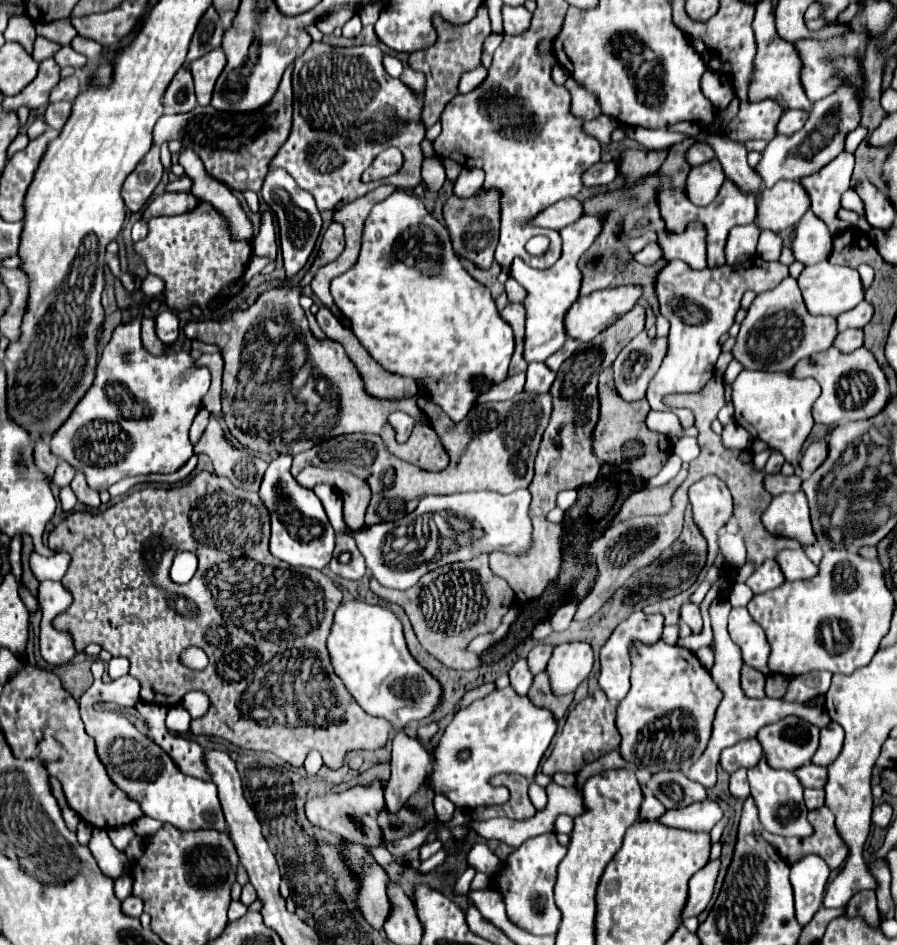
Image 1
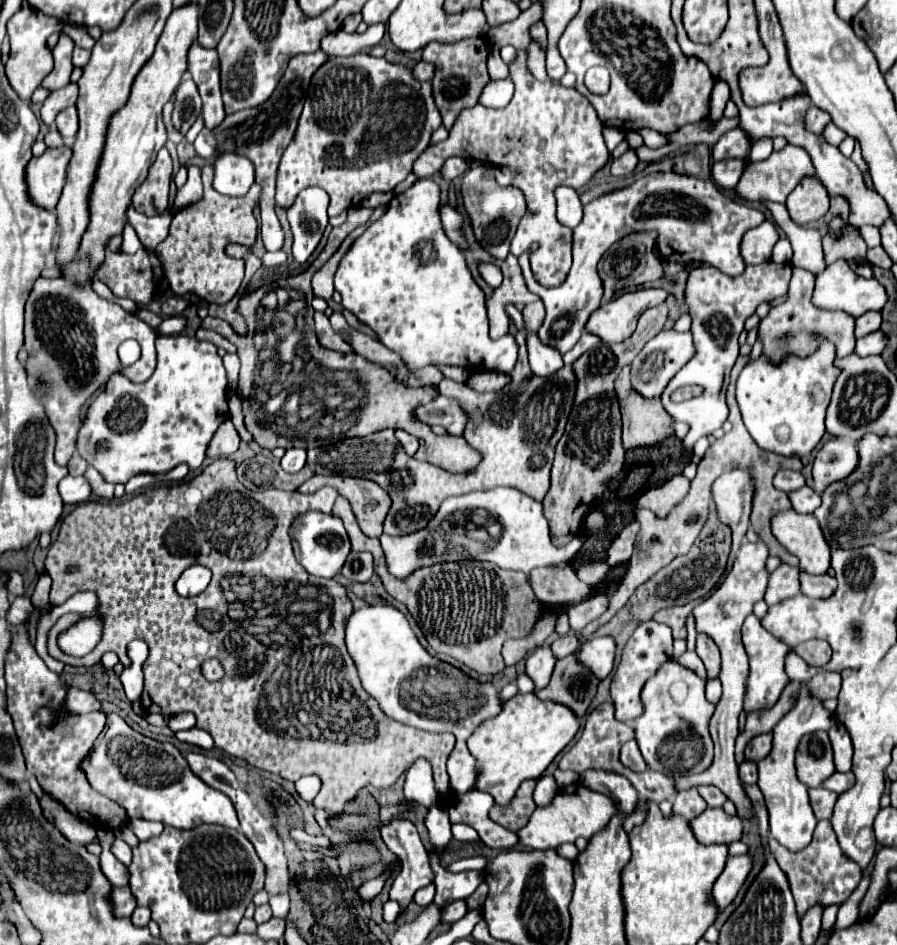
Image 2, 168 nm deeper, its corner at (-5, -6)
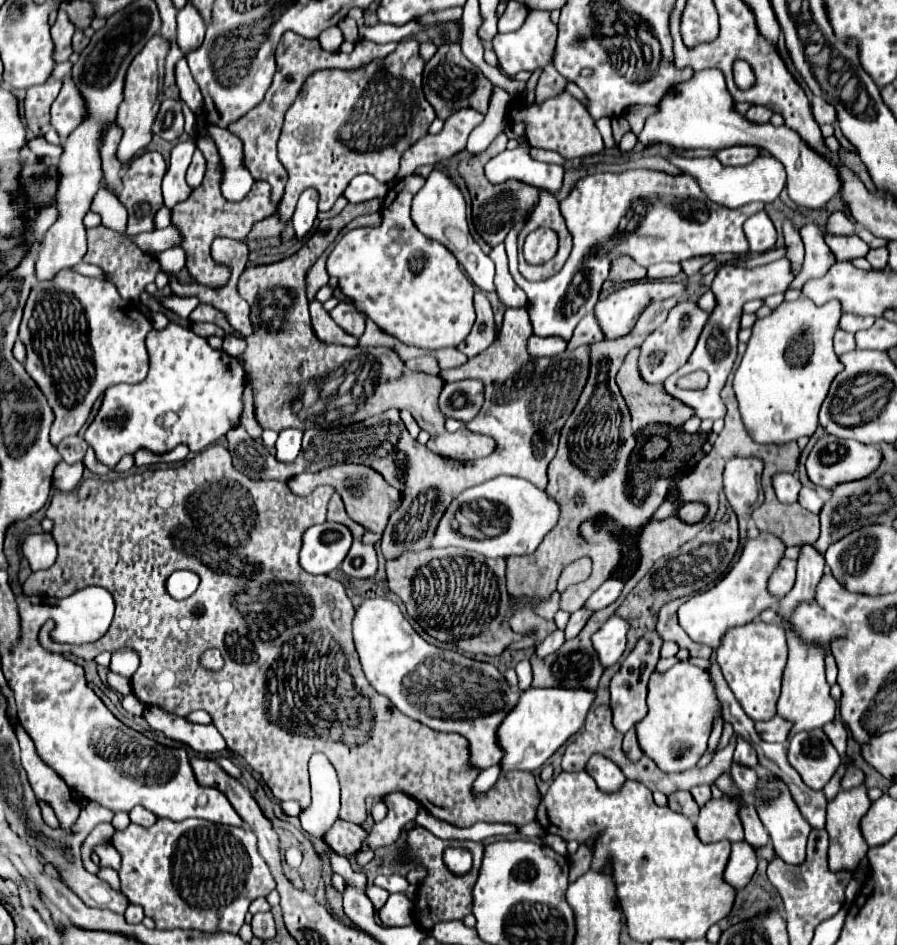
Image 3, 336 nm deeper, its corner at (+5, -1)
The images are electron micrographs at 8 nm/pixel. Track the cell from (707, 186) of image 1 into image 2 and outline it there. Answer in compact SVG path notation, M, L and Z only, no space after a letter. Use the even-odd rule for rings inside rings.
M723 159L713 163L711 177L721 191L731 191L739 183L743 171L745 171L745 163L741 159Z

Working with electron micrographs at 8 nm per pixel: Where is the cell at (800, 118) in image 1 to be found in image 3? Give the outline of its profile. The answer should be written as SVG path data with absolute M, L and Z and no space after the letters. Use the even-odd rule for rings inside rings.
M813 98L813 116L819 122L819 126L835 124L835 108L823 98Z

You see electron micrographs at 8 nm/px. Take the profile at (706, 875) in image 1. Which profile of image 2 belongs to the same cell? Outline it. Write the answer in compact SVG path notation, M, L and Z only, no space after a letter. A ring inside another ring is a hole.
M735 855L727 859L725 871L717 877L717 883L713 883L713 891L711 891L713 901L717 903L719 911L725 909L735 899L749 869L751 869L749 855Z

